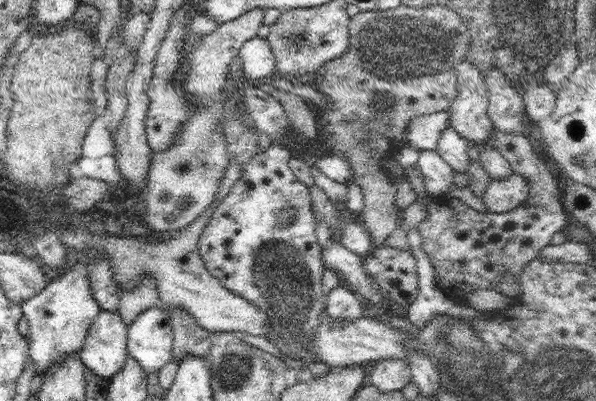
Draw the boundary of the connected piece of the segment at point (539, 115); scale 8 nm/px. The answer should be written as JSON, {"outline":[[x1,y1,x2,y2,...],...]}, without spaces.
{"outline":[[539,82,534,86,528,85,521,89,521,94,524,99,528,121,538,123,545,120,553,106,555,106,555,92,545,85,544,82]]}

